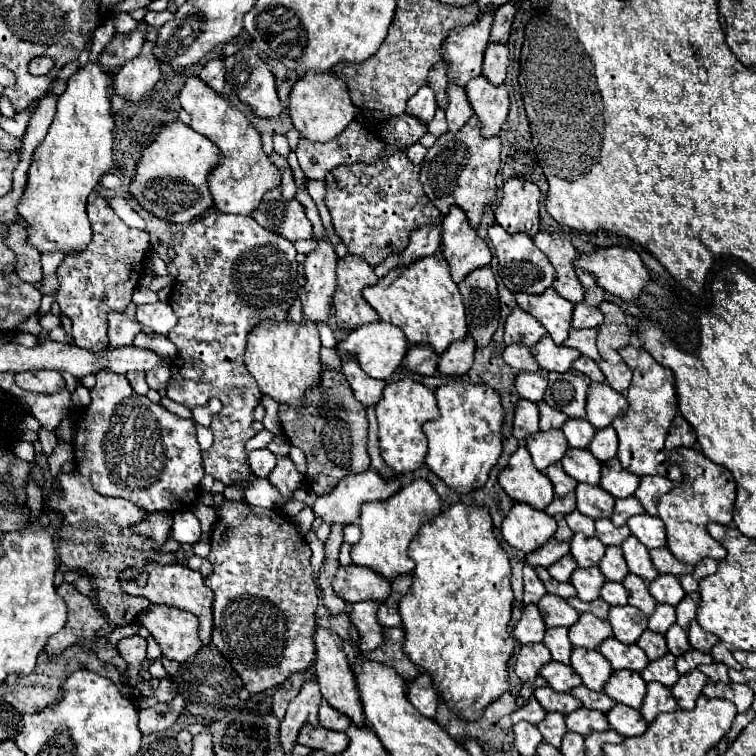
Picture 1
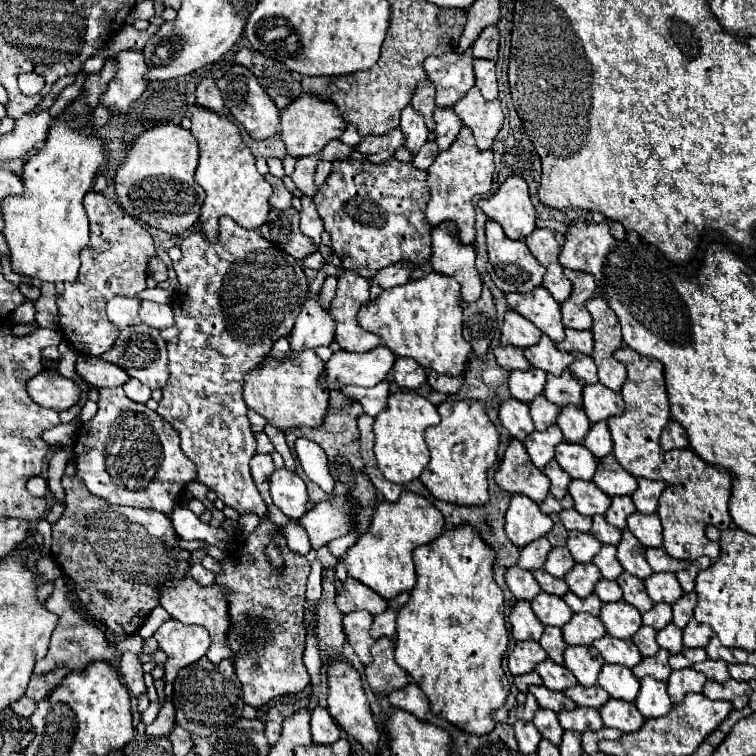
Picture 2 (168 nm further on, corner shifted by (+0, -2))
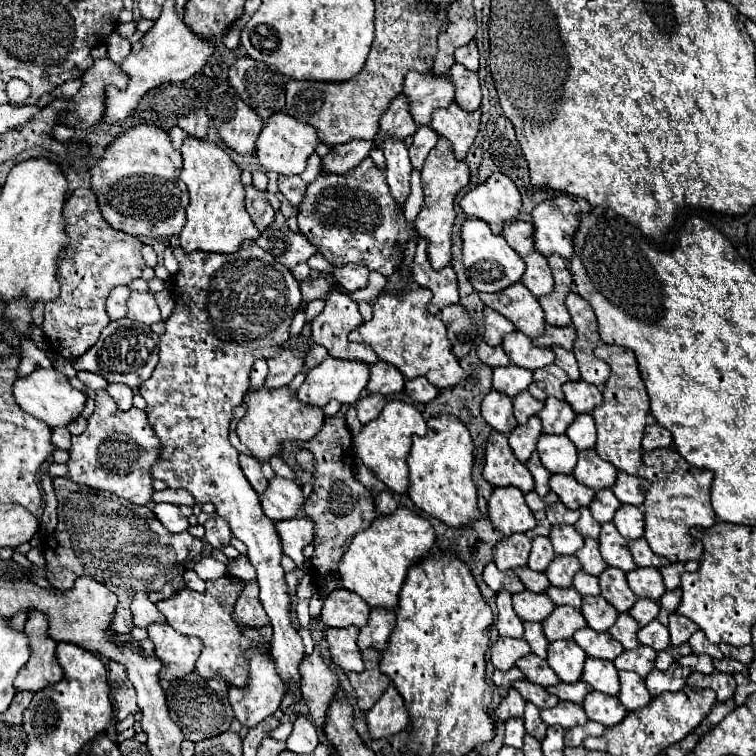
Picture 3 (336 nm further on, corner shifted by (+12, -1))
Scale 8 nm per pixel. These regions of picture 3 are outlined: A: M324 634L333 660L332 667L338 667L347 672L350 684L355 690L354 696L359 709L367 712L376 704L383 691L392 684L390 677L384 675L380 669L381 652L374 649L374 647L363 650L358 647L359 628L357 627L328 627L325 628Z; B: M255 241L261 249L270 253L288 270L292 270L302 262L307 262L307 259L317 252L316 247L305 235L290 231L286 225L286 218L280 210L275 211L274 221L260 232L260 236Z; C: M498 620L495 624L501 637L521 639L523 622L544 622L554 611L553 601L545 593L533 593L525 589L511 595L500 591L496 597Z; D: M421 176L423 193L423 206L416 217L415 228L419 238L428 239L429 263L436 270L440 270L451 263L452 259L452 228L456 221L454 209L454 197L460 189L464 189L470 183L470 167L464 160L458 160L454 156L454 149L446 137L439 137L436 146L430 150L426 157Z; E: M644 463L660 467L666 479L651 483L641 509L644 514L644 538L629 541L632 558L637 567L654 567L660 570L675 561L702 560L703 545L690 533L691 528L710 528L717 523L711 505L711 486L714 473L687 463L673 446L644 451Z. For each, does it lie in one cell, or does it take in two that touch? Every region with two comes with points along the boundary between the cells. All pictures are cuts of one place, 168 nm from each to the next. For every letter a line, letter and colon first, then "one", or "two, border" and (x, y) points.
A: two, border (361, 650), (363, 669), (361, 671), (347, 672)
B: one
C: two, border (512, 595), (512, 608), (522, 622)
D: one
E: two, border (645, 537), (647, 544), (657, 554), (665, 557), (670, 562)

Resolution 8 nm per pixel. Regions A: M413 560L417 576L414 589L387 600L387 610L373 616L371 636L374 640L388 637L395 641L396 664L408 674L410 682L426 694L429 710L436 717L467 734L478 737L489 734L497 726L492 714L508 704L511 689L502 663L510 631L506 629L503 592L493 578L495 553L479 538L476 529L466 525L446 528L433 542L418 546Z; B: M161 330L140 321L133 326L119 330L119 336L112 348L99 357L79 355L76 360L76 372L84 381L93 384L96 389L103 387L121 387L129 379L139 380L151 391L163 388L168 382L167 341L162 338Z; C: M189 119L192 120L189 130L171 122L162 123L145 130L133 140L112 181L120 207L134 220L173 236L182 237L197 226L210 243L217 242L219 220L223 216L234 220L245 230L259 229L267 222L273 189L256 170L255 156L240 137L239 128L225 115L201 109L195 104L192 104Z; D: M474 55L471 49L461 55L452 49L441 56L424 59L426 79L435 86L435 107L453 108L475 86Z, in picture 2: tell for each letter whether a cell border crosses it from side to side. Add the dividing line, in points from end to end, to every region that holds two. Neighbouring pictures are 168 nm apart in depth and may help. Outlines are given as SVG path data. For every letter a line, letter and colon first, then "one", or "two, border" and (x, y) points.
A: two, border (409, 593), (407, 601), (397, 611), (394, 639)
B: two, border (99, 358), (115, 363), (129, 378)
C: two, border (189, 130), (196, 140), (198, 149), (193, 179), (205, 194), (197, 226)
D: one

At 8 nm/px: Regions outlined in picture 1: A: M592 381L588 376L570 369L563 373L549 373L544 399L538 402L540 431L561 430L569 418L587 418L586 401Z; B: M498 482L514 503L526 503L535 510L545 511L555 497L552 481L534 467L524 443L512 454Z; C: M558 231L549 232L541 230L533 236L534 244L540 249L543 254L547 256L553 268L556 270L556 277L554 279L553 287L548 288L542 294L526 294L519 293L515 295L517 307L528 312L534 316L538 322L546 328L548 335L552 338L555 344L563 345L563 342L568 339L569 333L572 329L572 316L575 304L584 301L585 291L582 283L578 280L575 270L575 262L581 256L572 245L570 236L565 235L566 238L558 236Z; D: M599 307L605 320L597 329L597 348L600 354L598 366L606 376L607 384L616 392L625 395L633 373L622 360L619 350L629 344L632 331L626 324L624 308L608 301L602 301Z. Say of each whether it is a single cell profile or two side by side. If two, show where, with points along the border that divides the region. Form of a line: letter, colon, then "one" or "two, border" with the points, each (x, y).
A: two, border (542, 401), (545, 401), (551, 407), (563, 411), (569, 417)
B: one
C: two, border (553, 286), (558, 293), (574, 305)
D: one

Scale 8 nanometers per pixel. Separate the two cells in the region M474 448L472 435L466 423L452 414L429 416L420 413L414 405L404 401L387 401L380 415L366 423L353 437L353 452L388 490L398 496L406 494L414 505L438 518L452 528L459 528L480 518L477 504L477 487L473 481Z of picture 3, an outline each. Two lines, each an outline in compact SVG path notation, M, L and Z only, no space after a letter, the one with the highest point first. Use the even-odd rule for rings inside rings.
M394 399L387 401L380 415L366 423L358 435L354 435L353 452L356 459L385 483L392 494L406 494L409 486L407 462L413 446L413 436L424 436L427 432L426 415L420 413L414 405Z
M452 414L426 417L428 432L424 436L413 436L413 446L408 456L409 486L407 495L414 505L427 514L438 518L452 528L459 528L480 518L477 504L477 487L473 481L474 448L472 435L466 423Z

